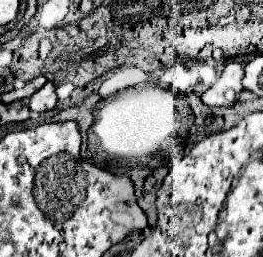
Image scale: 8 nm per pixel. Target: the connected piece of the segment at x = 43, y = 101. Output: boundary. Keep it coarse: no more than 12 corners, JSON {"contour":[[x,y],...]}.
{"contour":[[45,83],[31,95],[29,109],[51,111],[57,105],[55,85]]}

